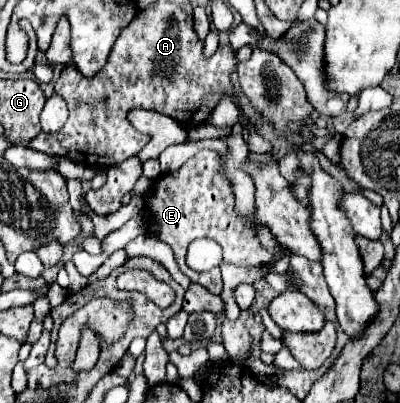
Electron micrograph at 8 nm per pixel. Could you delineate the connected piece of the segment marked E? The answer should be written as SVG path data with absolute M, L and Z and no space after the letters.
M203 150L203 152L195 154L177 172L161 174L157 178L157 182L153 184L153 192L151 192L149 230L159 240L163 240L165 244L169 244L173 248L179 268L183 270L183 274L187 274L191 278L191 282L197 282L215 294L221 292L219 266L215 266L207 272L197 272L185 264L185 254L193 240L197 240L197 238L215 240L223 248L223 262L229 262L229 264L269 266L273 260L271 254L257 242L253 230L237 218L233 208L235 208L235 200L233 200L231 186L227 182L227 174L221 168L217 152L211 152L211 150Z

